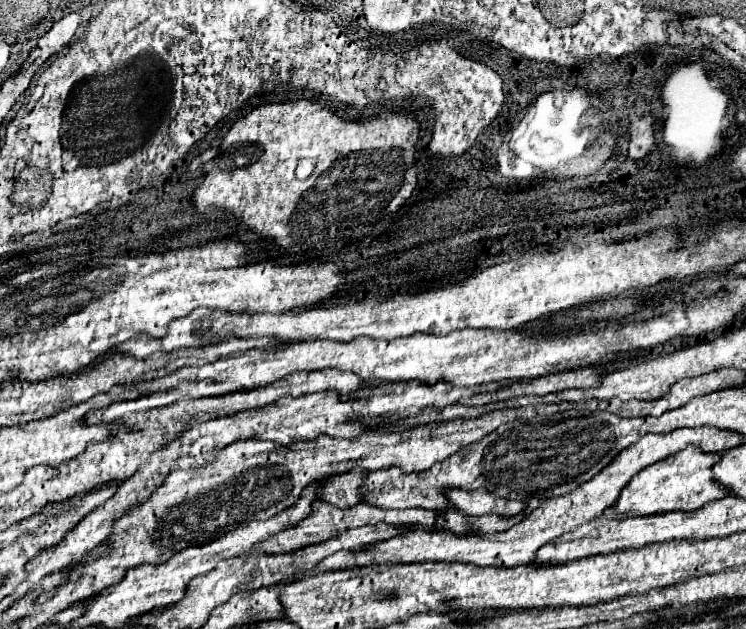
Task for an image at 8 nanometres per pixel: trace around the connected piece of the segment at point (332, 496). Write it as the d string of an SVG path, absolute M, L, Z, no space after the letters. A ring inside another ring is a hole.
M356 467L348 473L334 475L324 481L324 485L318 489L318 499L324 503L330 503L334 507L354 507L362 503L362 493L360 493L360 483L366 479L364 469Z

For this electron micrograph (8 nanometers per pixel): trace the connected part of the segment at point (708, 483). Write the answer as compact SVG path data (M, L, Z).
M688 445L686 449L666 457L664 461L658 461L646 469L642 469L638 475L632 477L632 481L622 489L622 495L618 497L614 509L622 517L630 515L654 515L654 513L670 513L670 511L694 511L702 505L726 497L730 491L720 485L714 475L712 467L718 463L720 453L704 453L700 447Z

